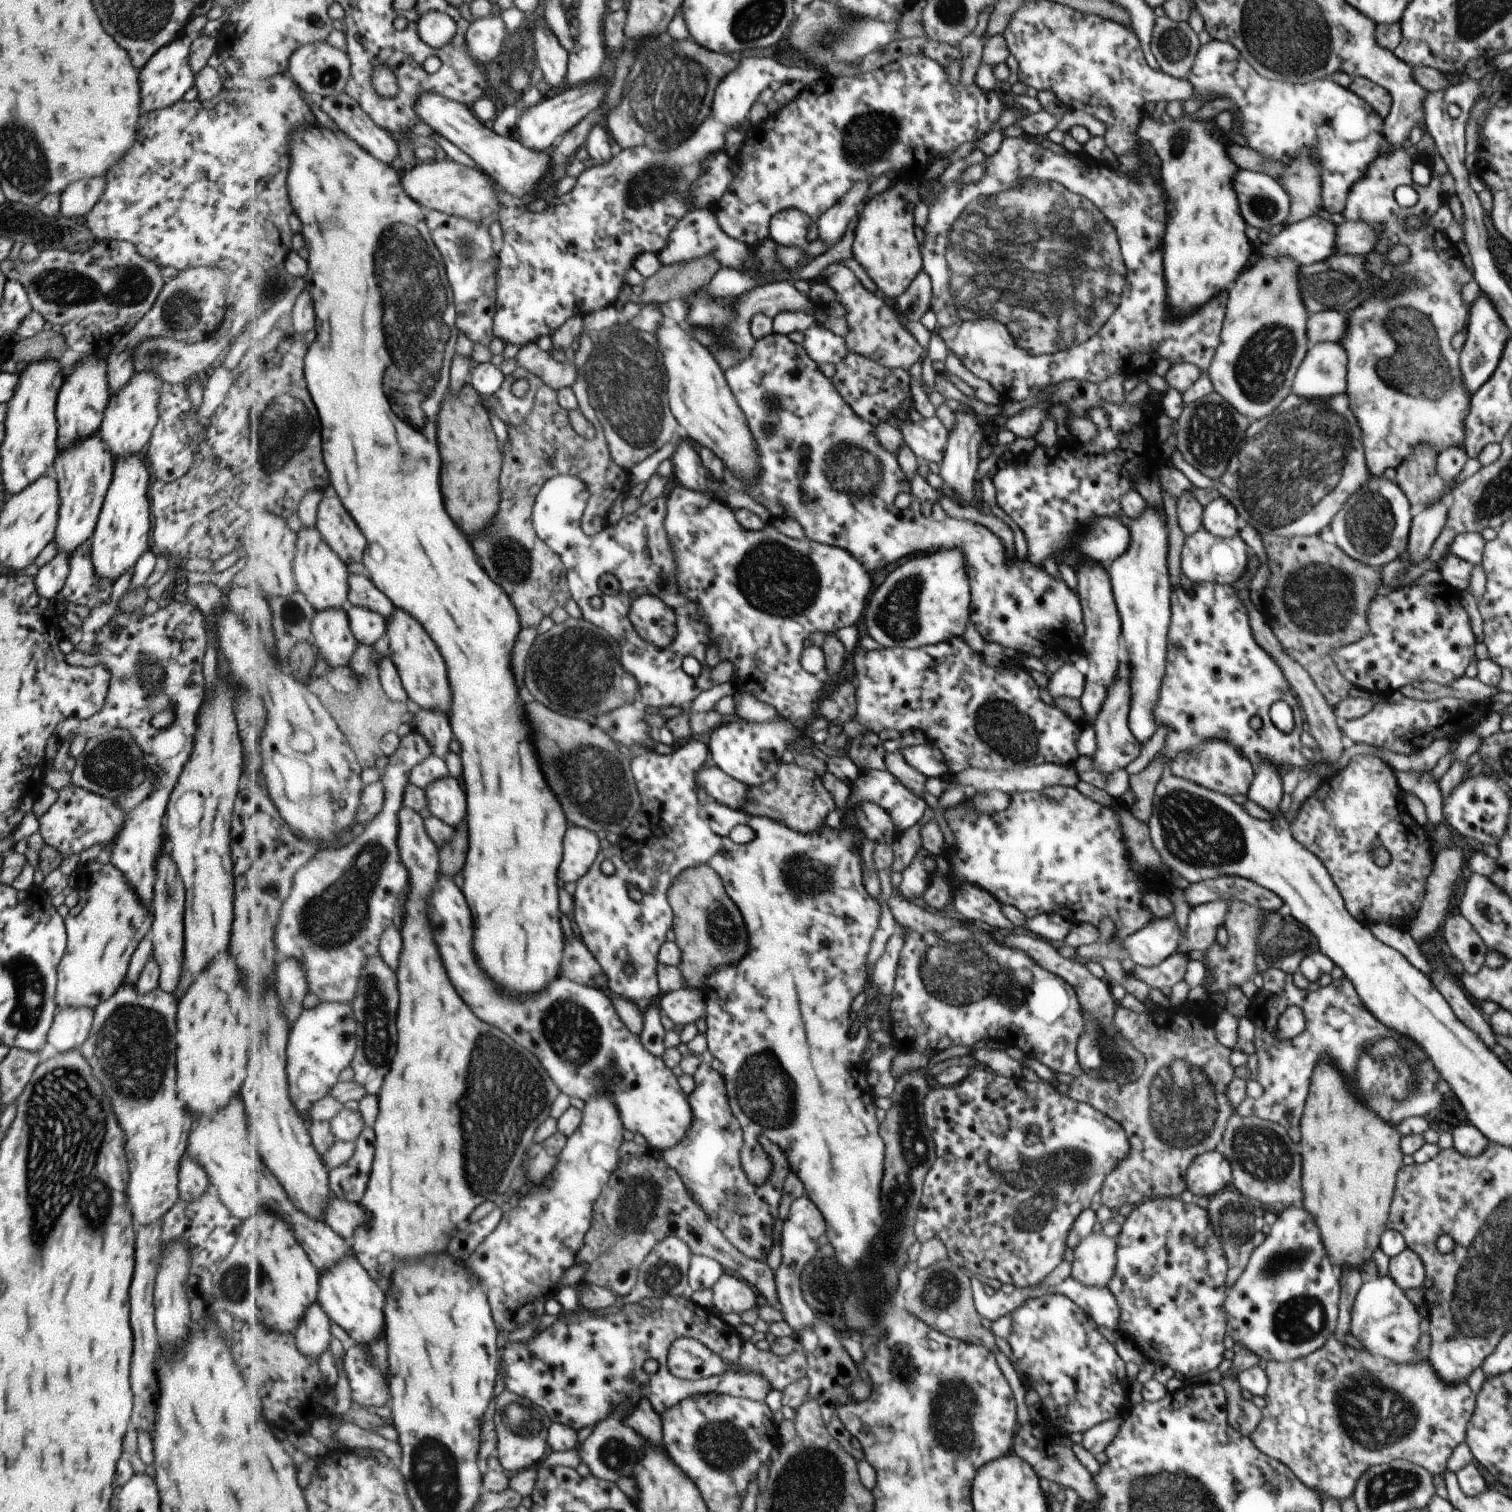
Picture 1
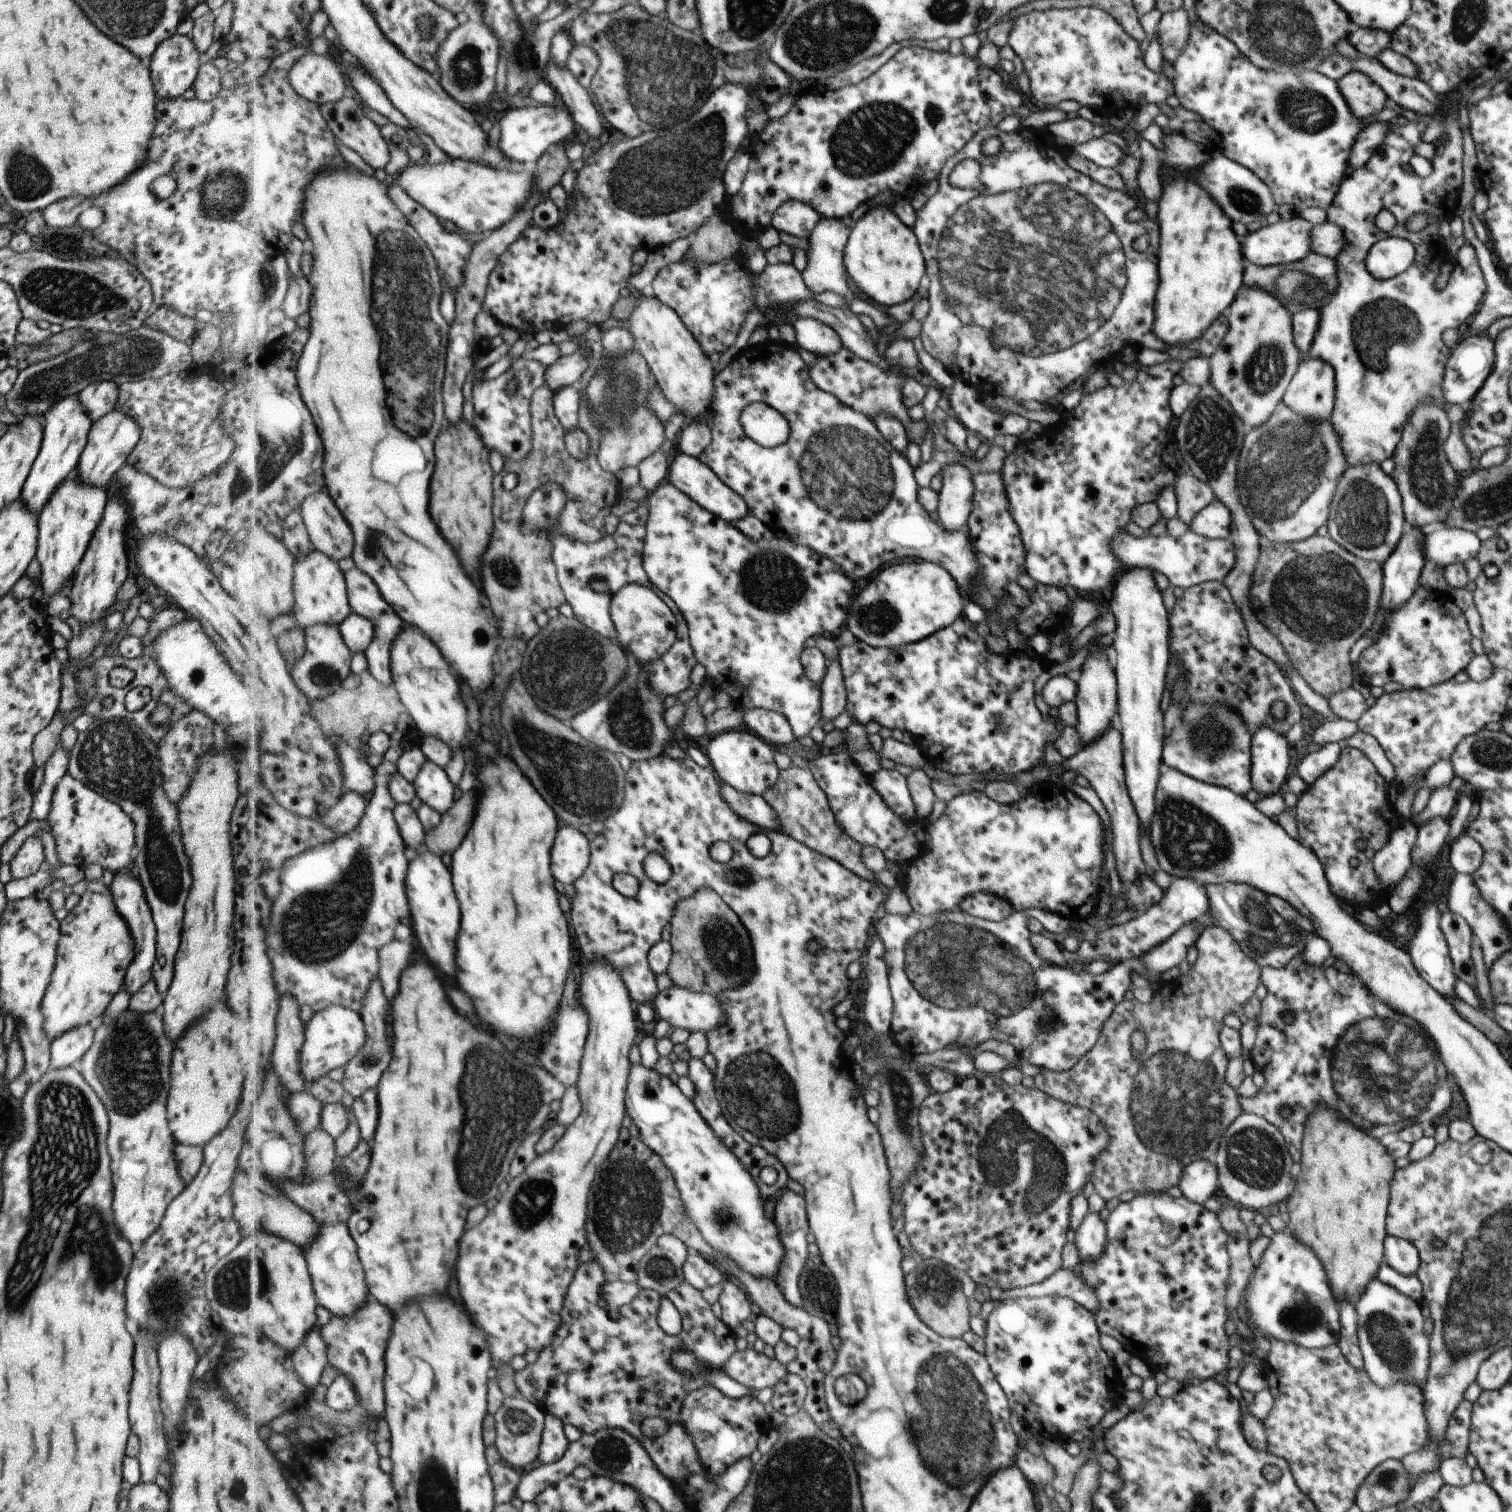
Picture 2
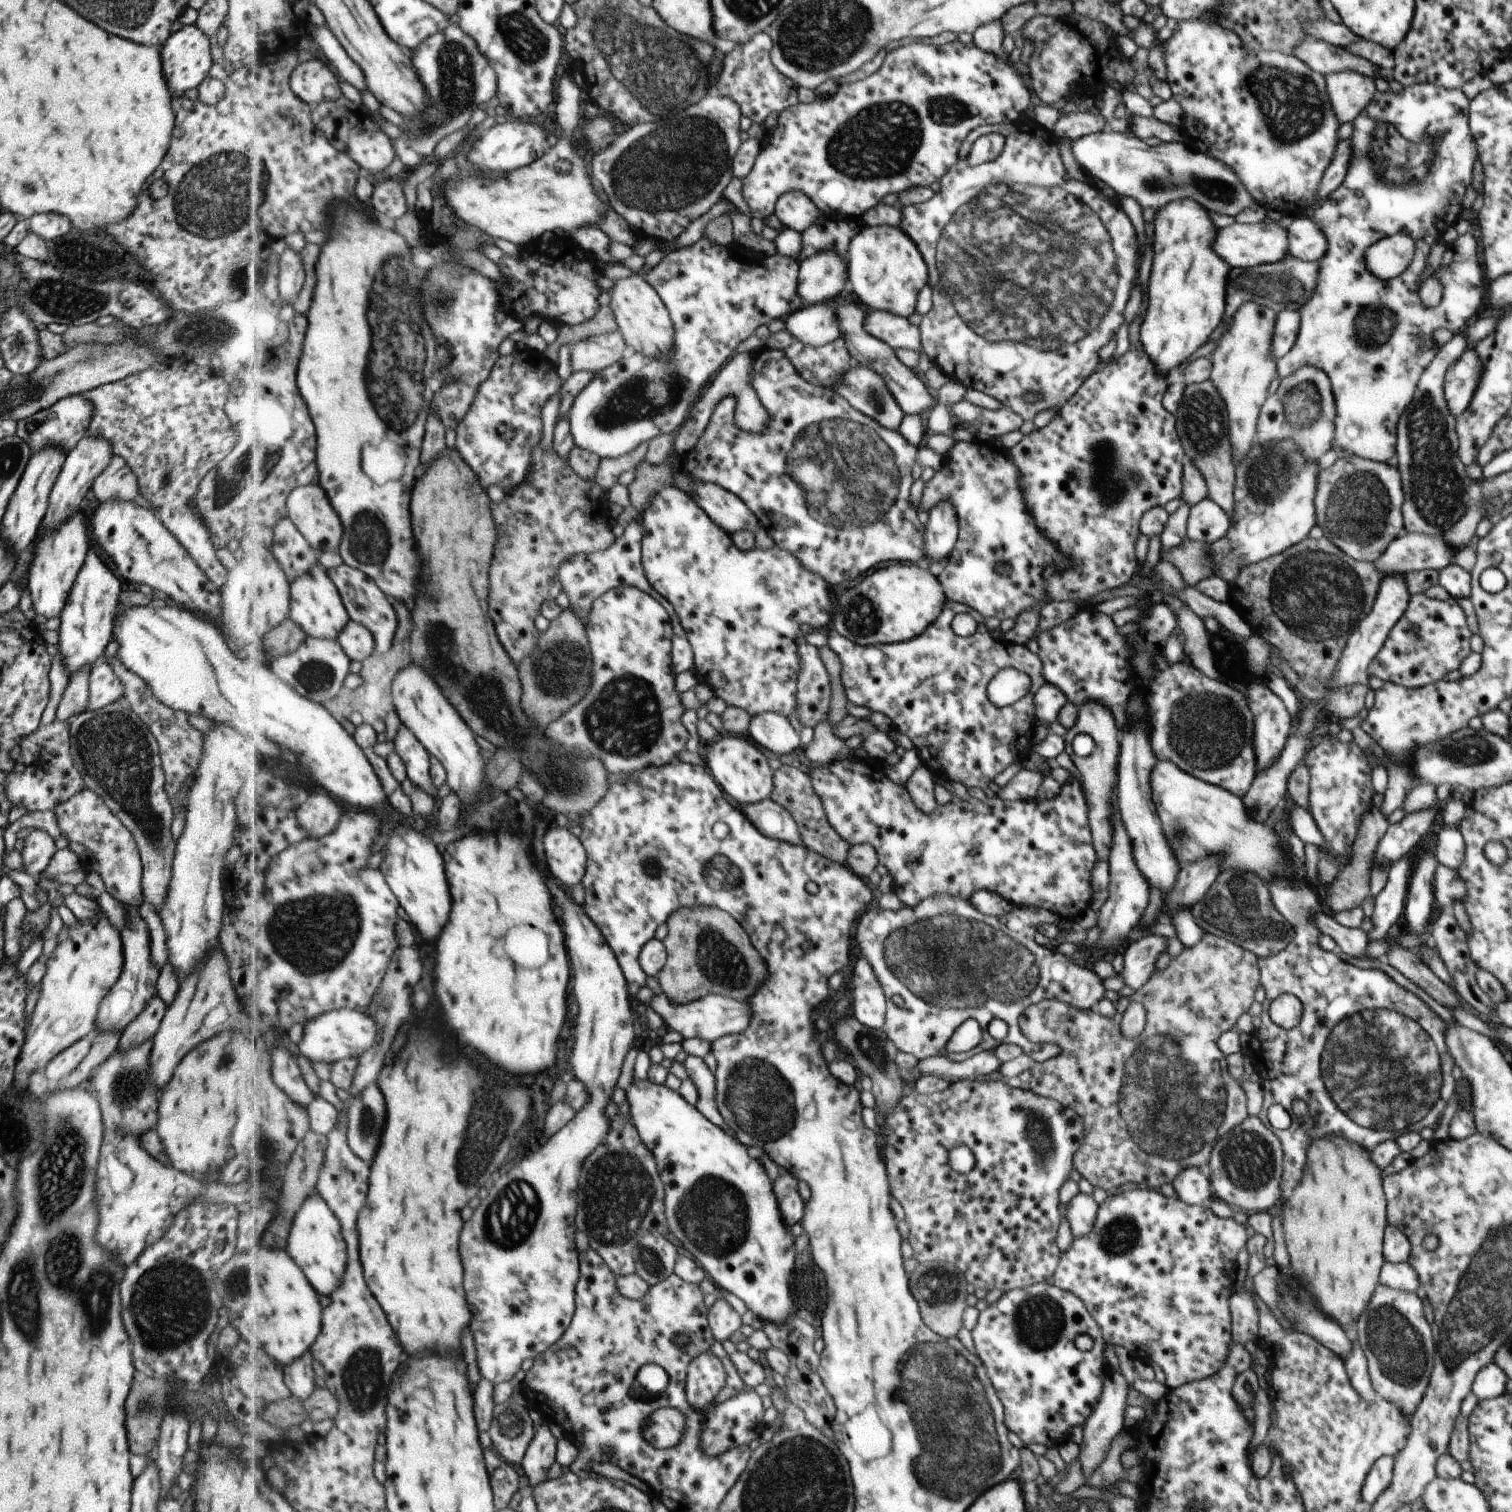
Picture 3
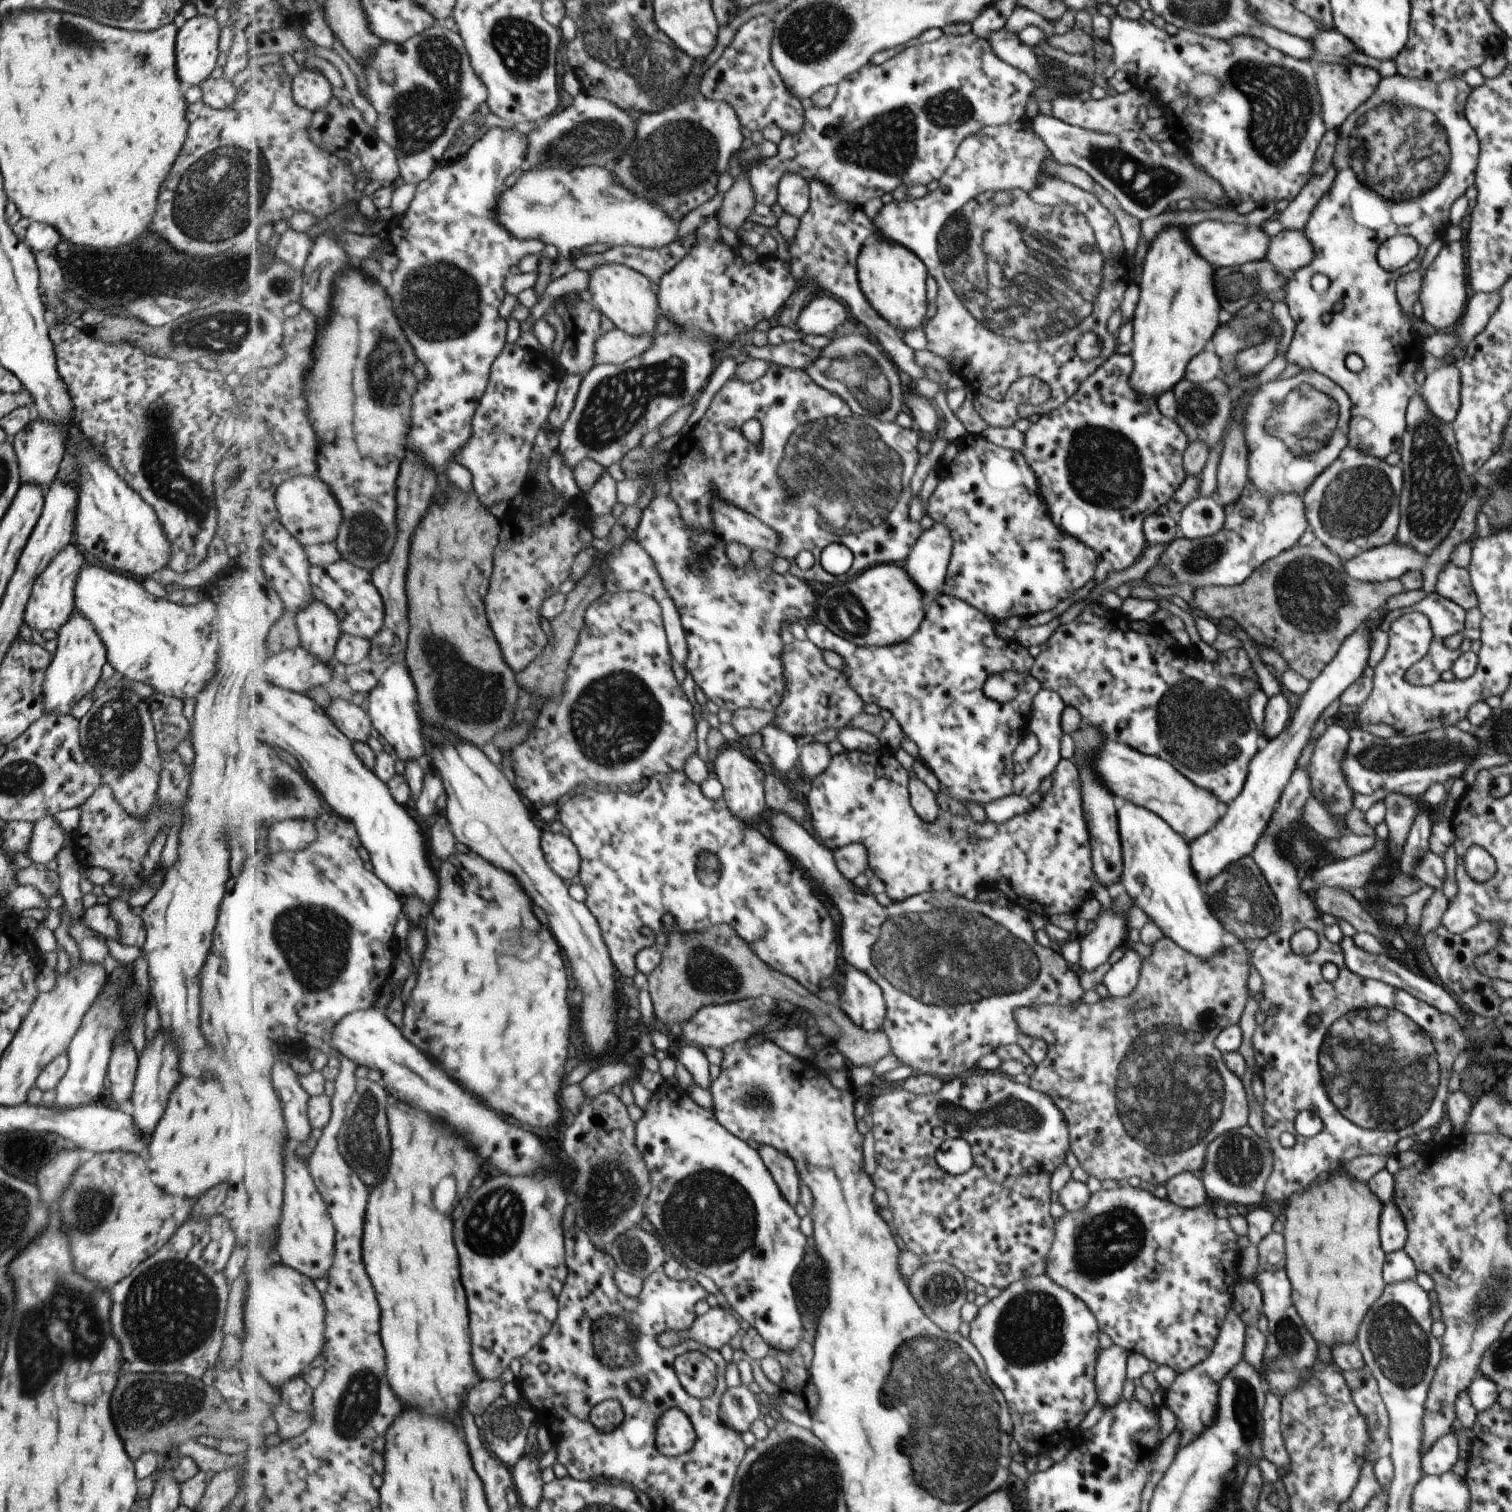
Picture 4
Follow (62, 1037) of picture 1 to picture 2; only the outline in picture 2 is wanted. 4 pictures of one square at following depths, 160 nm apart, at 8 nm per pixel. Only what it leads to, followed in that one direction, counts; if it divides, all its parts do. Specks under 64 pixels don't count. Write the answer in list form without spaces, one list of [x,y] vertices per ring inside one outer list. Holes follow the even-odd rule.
[[[83,1023],[49,1040],[50,1066],[63,1068],[77,1065],[91,1046],[93,1031],[93,1025]]]

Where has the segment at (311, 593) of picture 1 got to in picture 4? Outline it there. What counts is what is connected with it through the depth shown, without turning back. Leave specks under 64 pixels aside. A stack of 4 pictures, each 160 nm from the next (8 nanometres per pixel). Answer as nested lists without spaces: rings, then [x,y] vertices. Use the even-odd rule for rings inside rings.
[[[314,596],[313,600],[296,614],[296,621],[300,630],[301,646],[309,649],[326,664],[331,664],[343,634],[337,613]]]

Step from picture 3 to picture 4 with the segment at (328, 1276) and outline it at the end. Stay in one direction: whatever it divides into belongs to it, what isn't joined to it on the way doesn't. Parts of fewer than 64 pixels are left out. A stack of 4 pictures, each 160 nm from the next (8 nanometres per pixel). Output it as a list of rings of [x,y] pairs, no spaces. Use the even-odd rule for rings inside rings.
[[[289,1146],[285,1178],[281,1236],[276,1246],[280,1261],[313,1280],[328,1277],[336,1260],[336,1225],[308,1165]]]

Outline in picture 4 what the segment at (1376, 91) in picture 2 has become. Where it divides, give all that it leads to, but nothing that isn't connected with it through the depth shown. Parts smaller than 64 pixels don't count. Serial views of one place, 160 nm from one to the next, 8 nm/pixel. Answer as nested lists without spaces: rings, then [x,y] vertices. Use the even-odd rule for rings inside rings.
[[[1318,63],[1314,65],[1316,87],[1320,95],[1322,120],[1328,124],[1329,130],[1338,128],[1341,123],[1346,122],[1360,104],[1373,94],[1379,86],[1379,74],[1370,67],[1349,64],[1349,66],[1333,63]]]

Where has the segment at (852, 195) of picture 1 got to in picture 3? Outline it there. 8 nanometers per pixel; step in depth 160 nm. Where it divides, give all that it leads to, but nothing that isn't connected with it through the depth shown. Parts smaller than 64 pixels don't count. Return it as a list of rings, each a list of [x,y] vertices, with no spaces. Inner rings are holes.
[[[825,249],[800,261],[798,288],[807,305],[837,298],[849,288],[847,257],[835,249]]]

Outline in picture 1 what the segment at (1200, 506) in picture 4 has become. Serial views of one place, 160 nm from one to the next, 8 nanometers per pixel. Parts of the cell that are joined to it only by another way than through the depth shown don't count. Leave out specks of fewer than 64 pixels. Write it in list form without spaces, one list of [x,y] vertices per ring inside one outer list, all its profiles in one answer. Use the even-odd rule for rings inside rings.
[[[1225,498],[1211,500],[1202,506],[1201,529],[1219,538],[1238,535],[1235,508]]]

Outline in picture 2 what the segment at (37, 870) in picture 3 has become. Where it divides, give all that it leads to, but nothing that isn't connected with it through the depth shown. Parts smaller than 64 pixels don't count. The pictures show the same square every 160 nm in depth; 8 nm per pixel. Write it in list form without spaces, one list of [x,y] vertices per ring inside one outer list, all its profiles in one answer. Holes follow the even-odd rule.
[[[39,834],[27,837],[9,861],[11,878],[22,879],[33,875],[43,866],[44,860]]]

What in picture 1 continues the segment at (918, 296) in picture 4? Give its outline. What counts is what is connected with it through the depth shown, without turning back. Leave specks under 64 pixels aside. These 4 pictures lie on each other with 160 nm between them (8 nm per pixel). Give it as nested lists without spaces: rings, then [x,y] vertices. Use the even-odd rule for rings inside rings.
[[[899,180],[886,191],[874,195],[864,205],[855,228],[854,243],[852,244],[852,258],[856,260],[873,280],[877,289],[893,302],[904,295],[913,284],[913,278],[924,270],[924,258],[921,257],[921,240],[917,240],[917,212],[913,212],[917,200],[921,200],[917,193],[920,181]]]

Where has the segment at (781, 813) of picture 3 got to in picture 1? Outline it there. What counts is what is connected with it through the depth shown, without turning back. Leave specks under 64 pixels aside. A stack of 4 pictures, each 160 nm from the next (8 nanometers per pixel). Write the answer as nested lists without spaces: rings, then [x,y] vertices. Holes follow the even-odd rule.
[[[712,762],[697,772],[697,785],[715,801],[729,808],[741,810],[741,806],[747,802],[749,786],[729,776]]]

